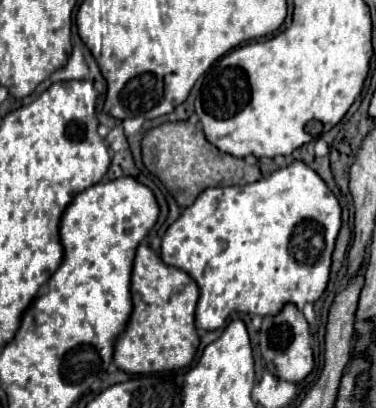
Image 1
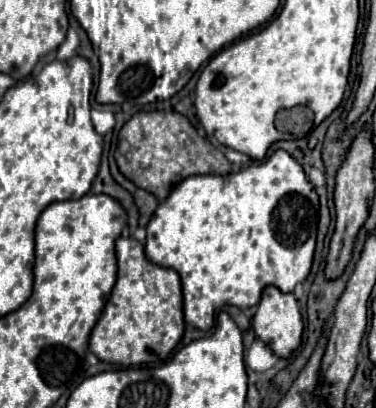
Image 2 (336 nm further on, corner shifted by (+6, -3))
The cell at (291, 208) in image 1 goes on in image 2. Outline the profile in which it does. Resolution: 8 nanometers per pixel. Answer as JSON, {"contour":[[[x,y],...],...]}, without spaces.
{"contour":[[[276,151],[272,157],[268,157],[265,161],[254,162],[246,169],[238,171],[238,173],[230,173],[230,175],[194,175],[184,179],[180,185],[176,185],[172,189],[172,193],[168,195],[166,201],[162,201],[158,205],[158,209],[154,211],[148,227],[146,227],[146,257],[162,267],[170,267],[180,275],[182,281],[183,294],[183,314],[186,323],[200,329],[209,331],[213,328],[214,317],[218,313],[220,307],[224,305],[238,305],[240,309],[248,309],[252,305],[256,305],[260,301],[262,289],[268,285],[278,287],[284,293],[292,293],[294,287],[302,281],[306,281],[310,269],[312,269],[312,257],[314,257],[314,247],[316,247],[316,229],[318,229],[318,211],[320,211],[320,203],[318,203],[318,193],[314,191],[312,183],[308,181],[308,177],[304,175],[304,169],[300,167],[300,163],[296,163],[286,151]]]}

